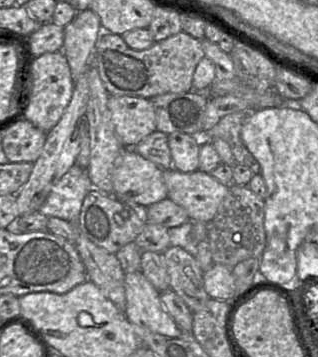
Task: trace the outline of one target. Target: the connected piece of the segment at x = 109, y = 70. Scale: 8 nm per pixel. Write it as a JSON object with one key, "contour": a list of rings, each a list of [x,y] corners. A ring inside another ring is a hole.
{"contour":[[[183,31],[162,41],[155,42],[150,48],[142,51],[131,49],[121,35],[102,32],[94,47],[92,66],[98,70],[100,79],[109,95],[150,99],[166,93],[187,93],[193,90],[193,74],[197,64],[203,57],[205,57],[205,54],[201,41]]]}

